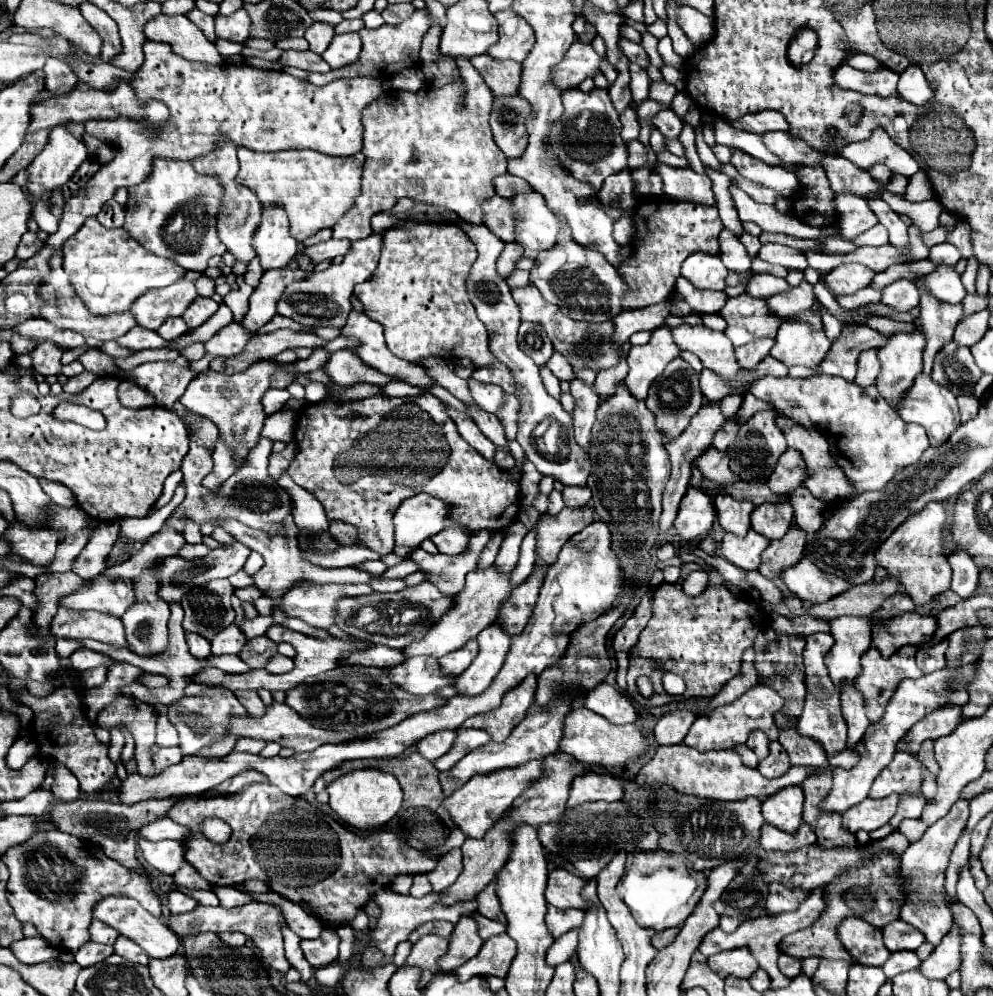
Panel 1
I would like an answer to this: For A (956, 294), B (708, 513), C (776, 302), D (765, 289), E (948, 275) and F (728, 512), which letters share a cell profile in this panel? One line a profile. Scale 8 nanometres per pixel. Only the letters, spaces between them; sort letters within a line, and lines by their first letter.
A E
B
C
D
F

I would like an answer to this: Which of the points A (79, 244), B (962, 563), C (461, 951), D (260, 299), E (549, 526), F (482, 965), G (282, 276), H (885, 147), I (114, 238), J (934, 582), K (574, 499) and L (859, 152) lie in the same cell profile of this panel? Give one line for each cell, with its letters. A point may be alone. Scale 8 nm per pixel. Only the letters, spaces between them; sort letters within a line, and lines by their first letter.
A I
B
C
D G
E
F
H L
J
K

